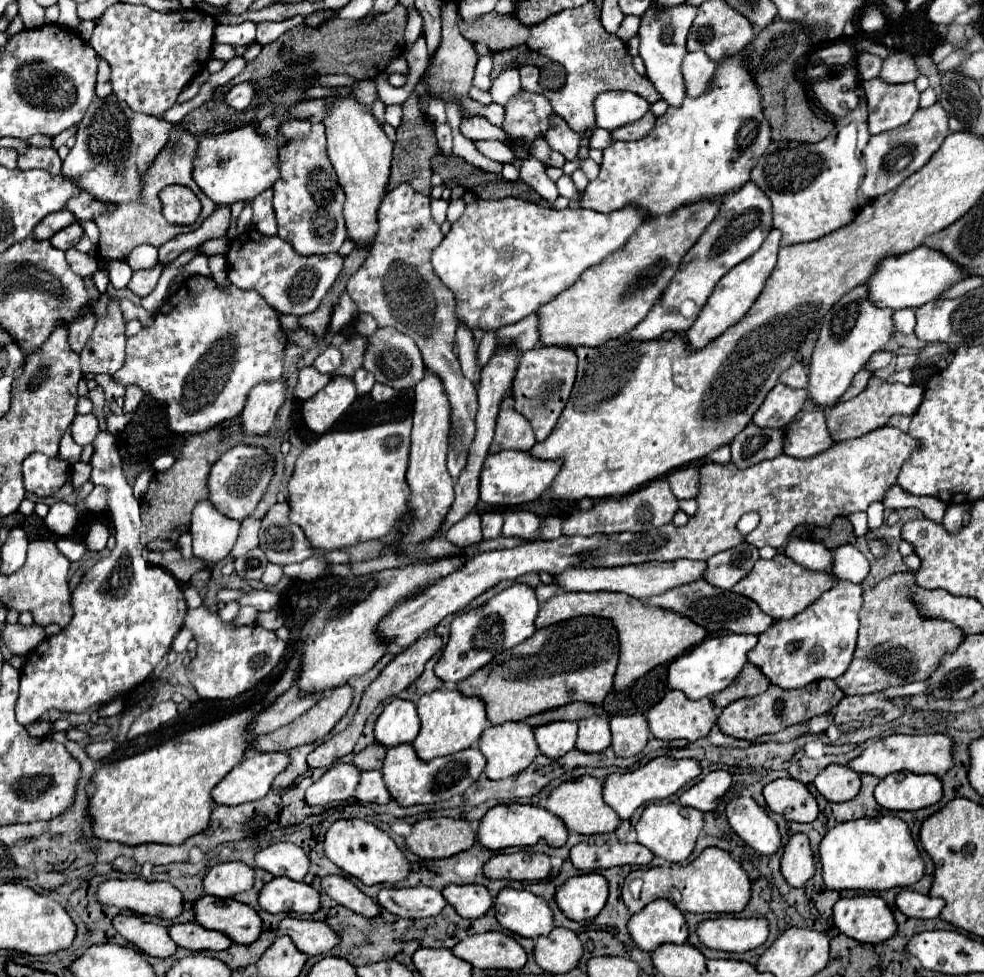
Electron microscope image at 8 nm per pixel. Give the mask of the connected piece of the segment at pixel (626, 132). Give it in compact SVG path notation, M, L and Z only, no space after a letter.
M647 112L641 120L637 122L631 122L631 124L625 124L617 130L611 132L611 138L617 142L617 140L639 140L643 138L645 134L649 134L649 130L653 128L655 124L655 116L651 112Z

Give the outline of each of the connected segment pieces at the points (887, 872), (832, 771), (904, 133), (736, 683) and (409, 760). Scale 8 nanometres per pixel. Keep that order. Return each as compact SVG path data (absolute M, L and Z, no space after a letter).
M897 816L861 818L837 824L827 832L819 846L823 862L823 880L831 890L889 890L919 882L925 874L925 862L917 850L907 822Z
M831 764L815 778L815 786L829 802L847 802L861 790L861 776L849 766Z
M933 104L929 110L919 110L913 120L901 128L893 128L889 132L881 132L869 138L869 144L865 148L865 176L861 178L859 190L861 200L873 200L893 188L897 188L907 176L917 172L921 166L929 162L933 152L939 150L945 136L949 134L947 126L947 112Z
M747 662L741 674L733 680L733 686L727 686L727 690L721 690L721 694L713 694L711 702L715 708L723 708L739 698L757 696L767 688L769 688L769 680L761 672L757 672L757 668L751 662Z
M399 744L397 748L387 750L381 772L383 772L383 780L391 798L399 806L407 808L407 806L417 806L417 804L443 802L465 792L477 780L483 768L485 768L485 756L481 756L477 748L467 748L451 756L441 756L431 762L423 762L417 758L411 744Z

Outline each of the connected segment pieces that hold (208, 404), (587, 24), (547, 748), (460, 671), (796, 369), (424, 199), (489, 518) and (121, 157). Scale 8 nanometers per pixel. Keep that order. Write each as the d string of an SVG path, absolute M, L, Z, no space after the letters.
M191 276L187 278L181 288L169 296L169 300L157 310L155 314L155 322L149 326L149 328L141 328L141 332L133 338L127 340L127 350L125 350L125 364L121 370L117 370L117 374L113 374L113 380L123 384L123 386L139 386L143 390L143 394L155 398L163 408L165 408L165 418L167 418L167 426L171 432L175 434L199 434L199 432L205 432L209 428L215 428L217 424L225 422L225 420L231 420L235 416L241 414L241 406L245 404L245 398L247 398L247 392L261 384L261 382L275 382L281 378L283 374L283 356L285 356L285 338L281 338L281 326L279 326L279 318L277 318L277 312L267 304L263 302L261 296L257 296L253 290L239 290L235 286L229 286L229 290L221 290L217 288L215 280L213 278L205 278L205 276Z
M589 2L587 6L573 8L573 10L563 10L555 16L547 18L545 22L531 26L527 46L529 46L529 50L539 52L539 54L551 58L553 62L561 64L565 78L559 88L549 90L541 80L541 68L521 66L519 68L521 86L525 90L533 90L533 92L545 96L551 102L555 114L561 116L577 134L595 130L593 102L595 102L597 94L601 94L605 90L637 92L651 104L655 104L659 100L659 94L657 94L655 86L649 82L649 78L639 76L635 72L627 46L615 34L605 32L605 28L601 26L601 20L595 14L593 2Z
M551 722L535 730L539 750L547 758L561 758L575 748L577 722Z
M513 584L511 588L493 596L487 604L457 616L451 622L449 642L439 662L435 664L435 674L445 682L461 682L461 678L467 678L469 674L473 674L473 670L479 670L481 666L485 666L485 662L491 662L495 654L501 654L501 650L509 650L527 640L535 632L533 622L537 612L539 602L533 588L525 584Z
M793 362L783 374L779 376L779 382L787 384L789 388L805 388L807 386L807 370L801 362Z
M411 184L393 188L379 208L377 242L369 250L361 270L349 278L347 292L353 300L357 300L361 312L367 312L377 320L377 326L393 326L399 332L409 334L423 354L425 368L443 382L451 404L447 470L453 478L457 478L465 468L465 458L475 434L477 390L473 382L461 374L459 360L453 354L453 322L457 322L453 316L453 292L433 274L431 268L431 254L441 240L441 228L431 218L429 196L415 192Z
M487 512L487 514L481 516L481 522L483 522L483 538L485 538L485 540L491 540L491 538L501 536L501 528L503 528L503 514Z
M113 94L107 98L95 98L79 124L75 136L77 142L65 158L61 174L99 202L135 202L141 192L141 178L165 146L173 126L181 128L181 124L133 112L125 102L117 102Z

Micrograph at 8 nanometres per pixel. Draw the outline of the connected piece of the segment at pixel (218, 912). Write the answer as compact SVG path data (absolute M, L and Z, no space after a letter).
M203 896L195 902L195 916L207 930L223 932L233 942L245 946L253 944L263 930L261 916L251 906L237 902L235 898Z

